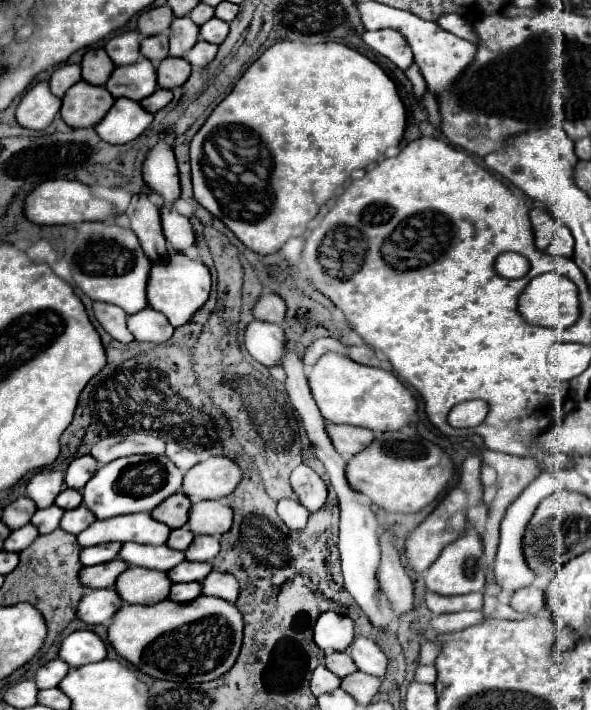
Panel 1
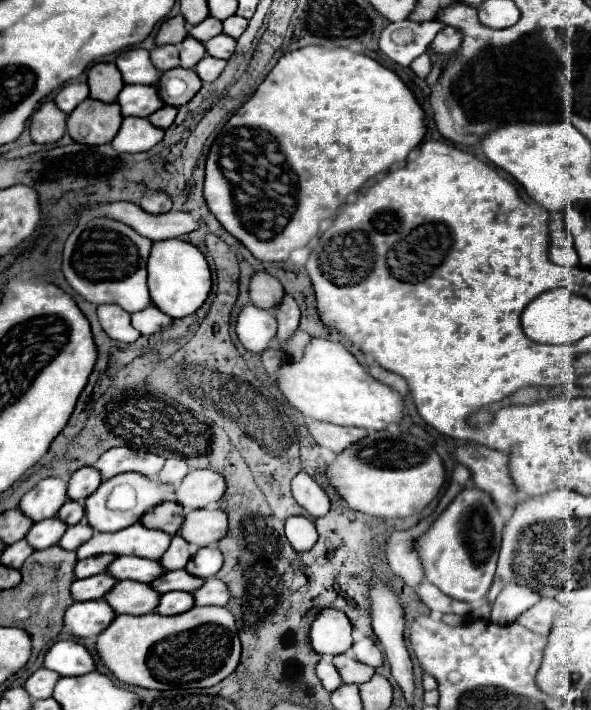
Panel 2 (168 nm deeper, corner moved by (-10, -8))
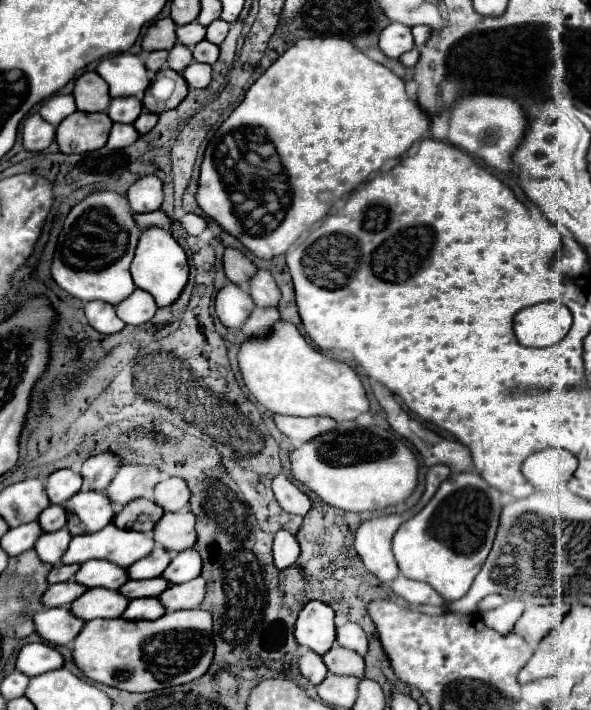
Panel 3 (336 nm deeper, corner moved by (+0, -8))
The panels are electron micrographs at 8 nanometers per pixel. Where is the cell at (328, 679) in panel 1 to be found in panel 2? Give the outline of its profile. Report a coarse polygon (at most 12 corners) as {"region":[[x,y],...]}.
{"region":[[328,658],[318,662],[318,674],[322,686],[328,692],[342,684],[338,670]]}

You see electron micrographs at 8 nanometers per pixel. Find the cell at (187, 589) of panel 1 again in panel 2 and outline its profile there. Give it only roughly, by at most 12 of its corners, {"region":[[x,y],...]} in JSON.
{"region":[[166,592],[156,612],[182,614],[194,606],[190,592]]}

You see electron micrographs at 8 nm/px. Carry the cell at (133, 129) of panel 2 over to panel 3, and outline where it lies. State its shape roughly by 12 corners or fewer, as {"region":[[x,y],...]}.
{"region":[[114,124],[108,148],[134,144],[138,132],[132,124]]}

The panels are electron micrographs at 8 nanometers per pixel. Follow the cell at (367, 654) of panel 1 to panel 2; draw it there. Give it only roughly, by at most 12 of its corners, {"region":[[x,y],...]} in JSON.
{"region":[[374,638],[356,642],[350,652],[372,668],[382,664]]}

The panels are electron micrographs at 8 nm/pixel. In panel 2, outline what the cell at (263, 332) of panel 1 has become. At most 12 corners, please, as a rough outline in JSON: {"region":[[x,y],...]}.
{"region":[[248,302],[236,318],[242,346],[262,354],[276,336],[272,310]]}

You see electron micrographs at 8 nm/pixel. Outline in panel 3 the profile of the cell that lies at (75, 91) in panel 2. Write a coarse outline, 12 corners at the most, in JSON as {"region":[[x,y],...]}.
{"region":[[54,94],[40,108],[52,126],[76,112],[72,94]]}

